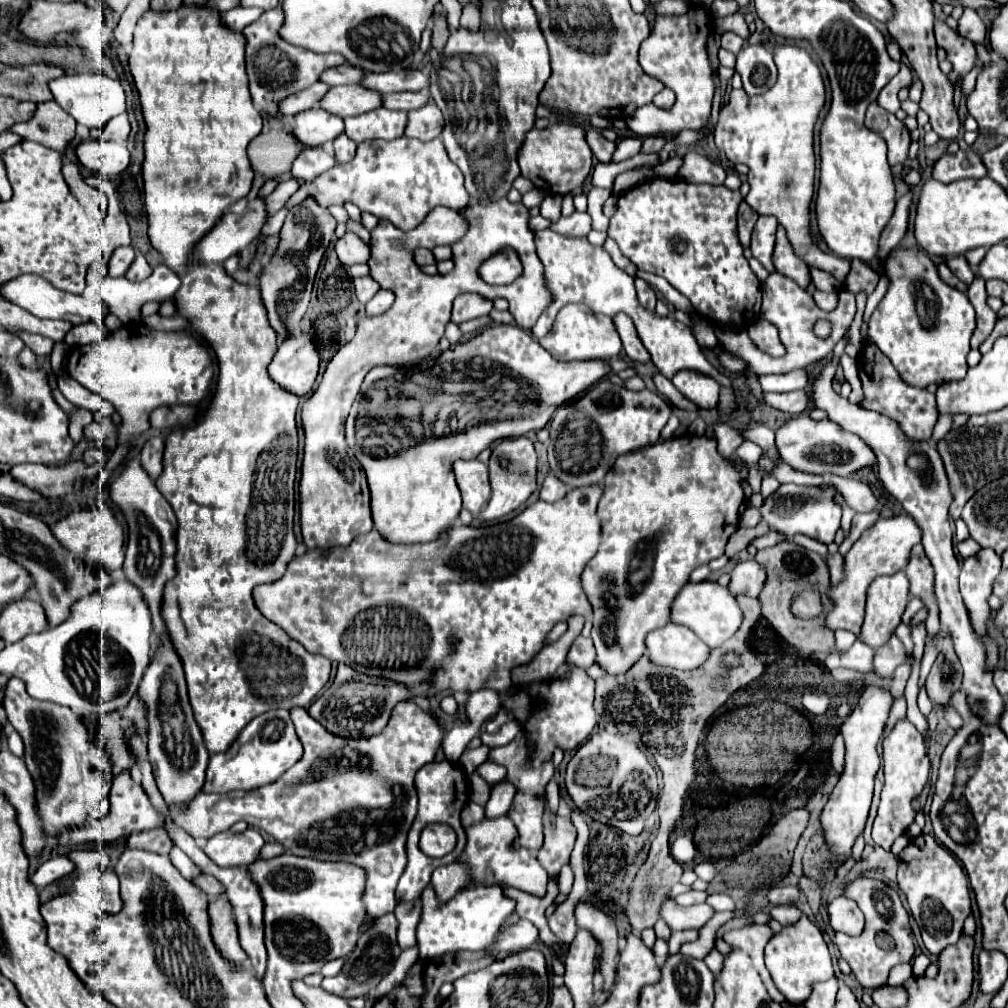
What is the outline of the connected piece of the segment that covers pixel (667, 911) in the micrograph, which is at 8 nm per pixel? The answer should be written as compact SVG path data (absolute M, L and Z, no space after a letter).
M667 900L661 906L661 918L667 920L671 930L699 930L703 928L711 918L715 910L709 904L697 904L697 906L679 906L673 900Z

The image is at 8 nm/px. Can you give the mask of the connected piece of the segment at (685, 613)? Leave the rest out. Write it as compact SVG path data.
M703 580L703 582L689 582L683 586L683 590L677 594L673 606L671 606L671 620L675 624L683 624L691 628L705 644L717 648L723 642L727 642L741 626L743 622L743 612L737 604L737 598L729 594L725 586L719 586L713 580Z

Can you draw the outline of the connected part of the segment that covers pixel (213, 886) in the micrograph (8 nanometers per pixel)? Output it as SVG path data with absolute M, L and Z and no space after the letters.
M203 874L197 882L195 882L195 886L199 886L203 892L207 892L209 896L221 896L223 892L225 892L225 886L217 880L217 878L213 878L213 876L207 876L207 874Z

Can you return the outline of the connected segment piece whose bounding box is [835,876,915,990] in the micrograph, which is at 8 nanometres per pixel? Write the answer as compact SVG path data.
M859 876L845 888L845 896L853 898L859 904L861 912L865 914L865 930L859 936L837 934L835 944L841 952L841 956L851 966L859 984L867 990L873 990L873 988L887 984L887 976L893 966L911 962L911 958L915 954L915 946L911 940L909 914L905 912L899 894L893 888L889 888L887 884L873 880L873 878Z

